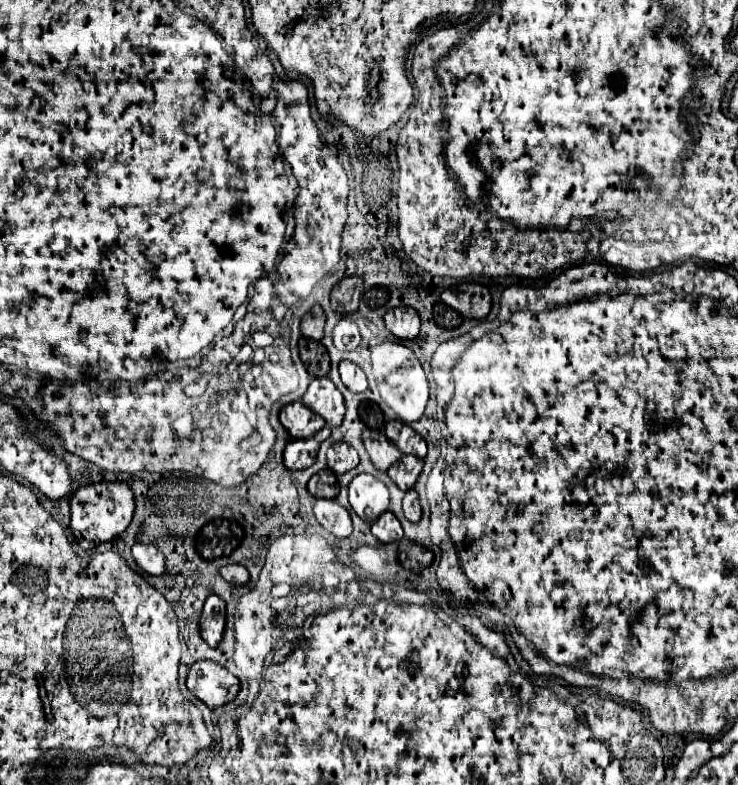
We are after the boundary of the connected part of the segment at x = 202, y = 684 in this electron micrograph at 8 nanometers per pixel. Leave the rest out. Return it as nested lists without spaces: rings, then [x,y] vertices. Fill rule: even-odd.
[[[199,660],[189,670],[187,688],[211,710],[217,710],[227,702],[235,700],[241,690],[241,682],[221,664],[211,660]]]

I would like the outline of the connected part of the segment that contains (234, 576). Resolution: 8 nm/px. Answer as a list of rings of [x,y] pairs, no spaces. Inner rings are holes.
[[[229,564],[229,566],[223,566],[223,568],[221,568],[221,576],[223,576],[227,582],[235,584],[235,586],[247,584],[247,582],[249,582],[249,572],[247,572],[247,568],[241,566],[241,564]]]

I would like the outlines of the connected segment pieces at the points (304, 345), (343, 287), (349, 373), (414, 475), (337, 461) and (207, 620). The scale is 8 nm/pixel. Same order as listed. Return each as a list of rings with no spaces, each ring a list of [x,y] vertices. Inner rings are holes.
[[[301,338],[299,340],[299,354],[301,354],[301,360],[311,376],[327,376],[329,378],[331,356],[329,356],[327,348],[323,346],[323,342],[313,342],[313,340]]]
[[[353,276],[353,278],[343,278],[341,282],[335,284],[331,292],[331,308],[339,314],[351,314],[357,310],[359,300],[363,294],[363,280]]]
[[[343,360],[343,362],[339,364],[339,372],[341,372],[343,384],[345,384],[351,392],[365,392],[365,390],[367,390],[365,372],[363,372],[357,364],[353,364],[353,362],[349,362],[349,360]]]
[[[401,456],[397,460],[397,464],[393,464],[387,470],[387,474],[397,484],[397,488],[407,492],[407,490],[411,490],[415,486],[421,470],[423,470],[423,460],[421,458],[417,458],[417,456]]]
[[[337,442],[327,450],[327,464],[335,474],[345,474],[359,464],[357,450],[345,442]]]
[[[209,596],[205,600],[201,614],[201,636],[211,648],[217,648],[221,644],[225,634],[225,622],[227,622],[225,602],[219,596]]]

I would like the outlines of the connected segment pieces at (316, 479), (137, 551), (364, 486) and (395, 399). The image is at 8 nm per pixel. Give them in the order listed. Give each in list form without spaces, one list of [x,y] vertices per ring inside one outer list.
[[[329,468],[317,472],[311,480],[309,480],[309,492],[313,498],[337,498],[339,494],[339,482],[337,476],[333,476],[333,472]]]
[[[135,544],[131,548],[133,558],[137,562],[137,566],[149,574],[149,576],[161,576],[165,572],[165,558],[161,554],[161,550],[153,544]]]
[[[359,474],[349,484],[349,502],[365,522],[375,522],[389,506],[387,486],[371,474]]]
[[[385,342],[373,348],[373,374],[381,392],[381,398],[387,406],[399,416],[401,422],[411,424],[423,416],[425,404],[429,400],[429,384],[421,362],[415,358],[415,352],[403,344]]]

